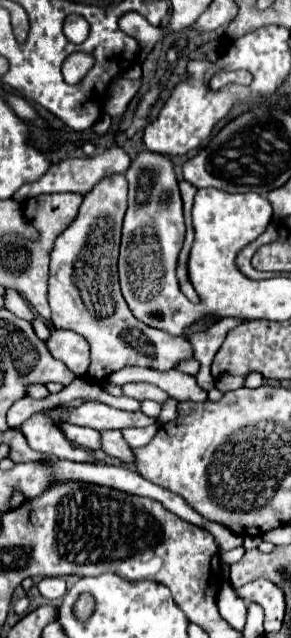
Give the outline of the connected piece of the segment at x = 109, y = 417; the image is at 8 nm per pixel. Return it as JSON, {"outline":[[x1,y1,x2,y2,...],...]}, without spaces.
{"outline":[[86,402,80,408,68,410,68,422,76,426,86,426,94,430,124,430,132,426,150,426,156,420,148,418,144,412,126,412,102,402]]}

